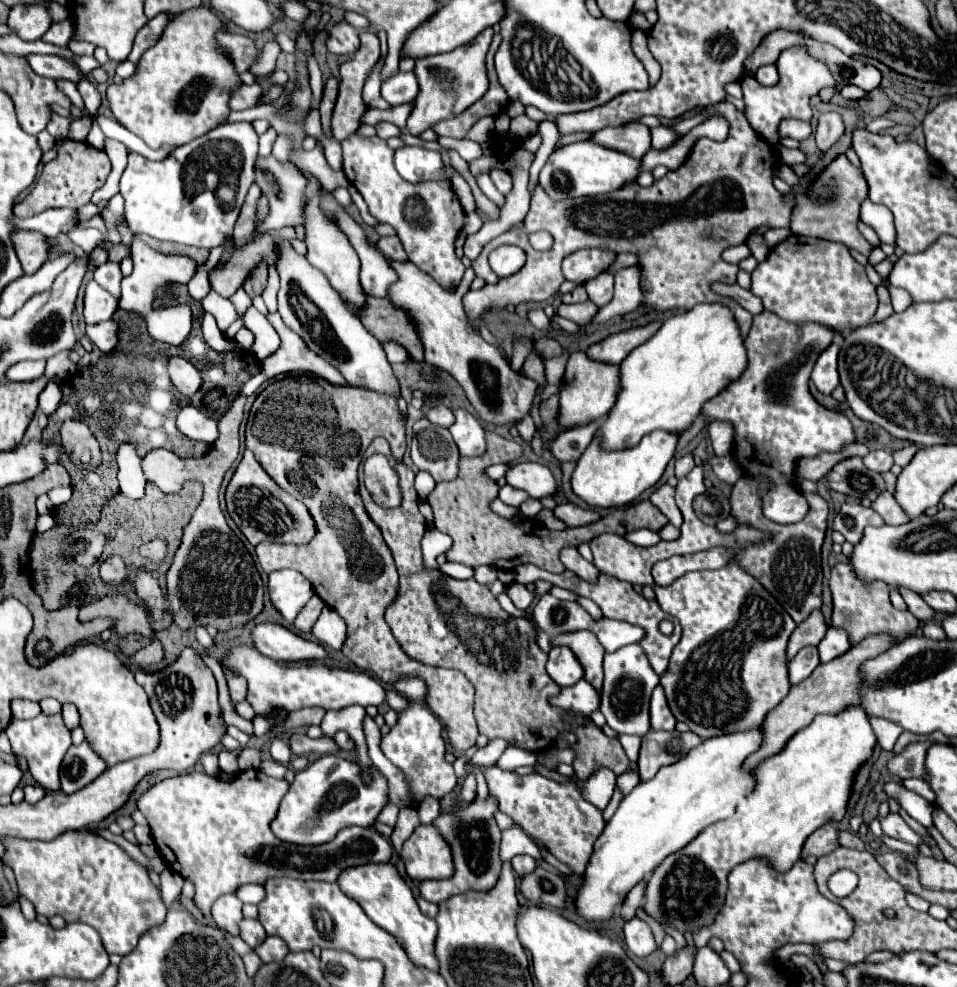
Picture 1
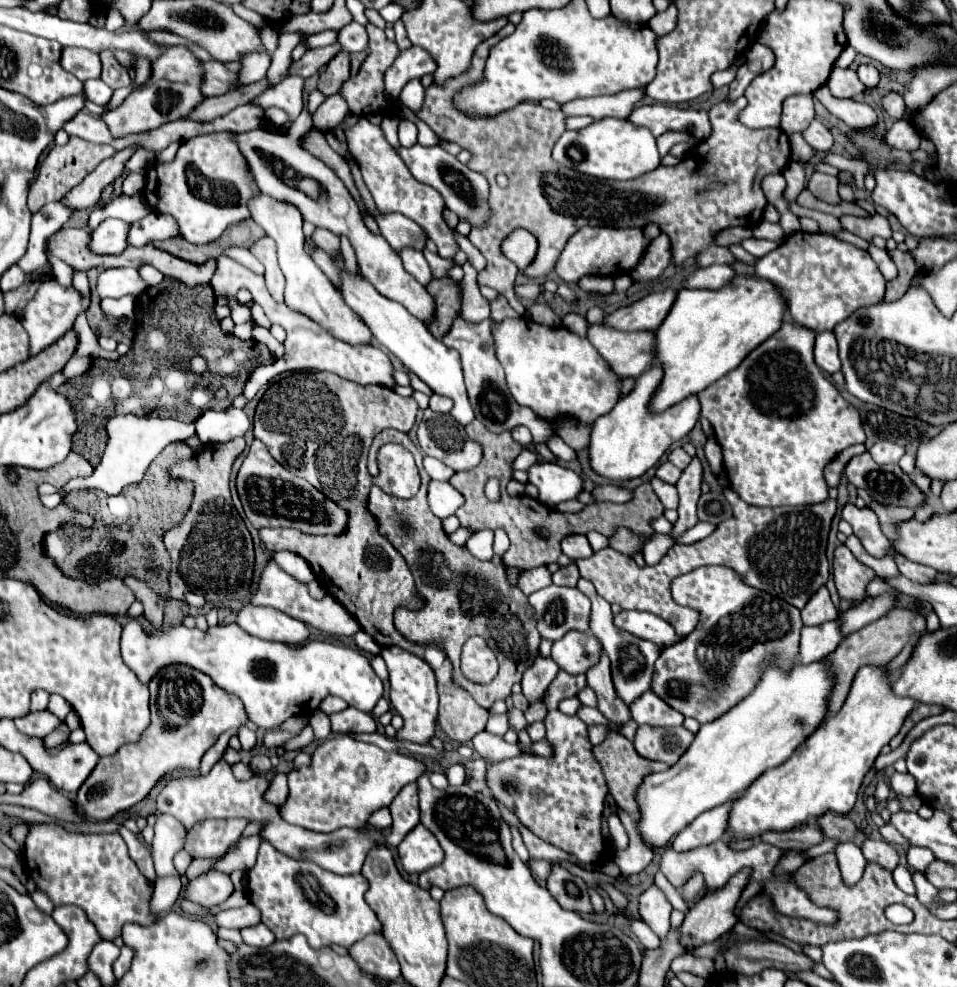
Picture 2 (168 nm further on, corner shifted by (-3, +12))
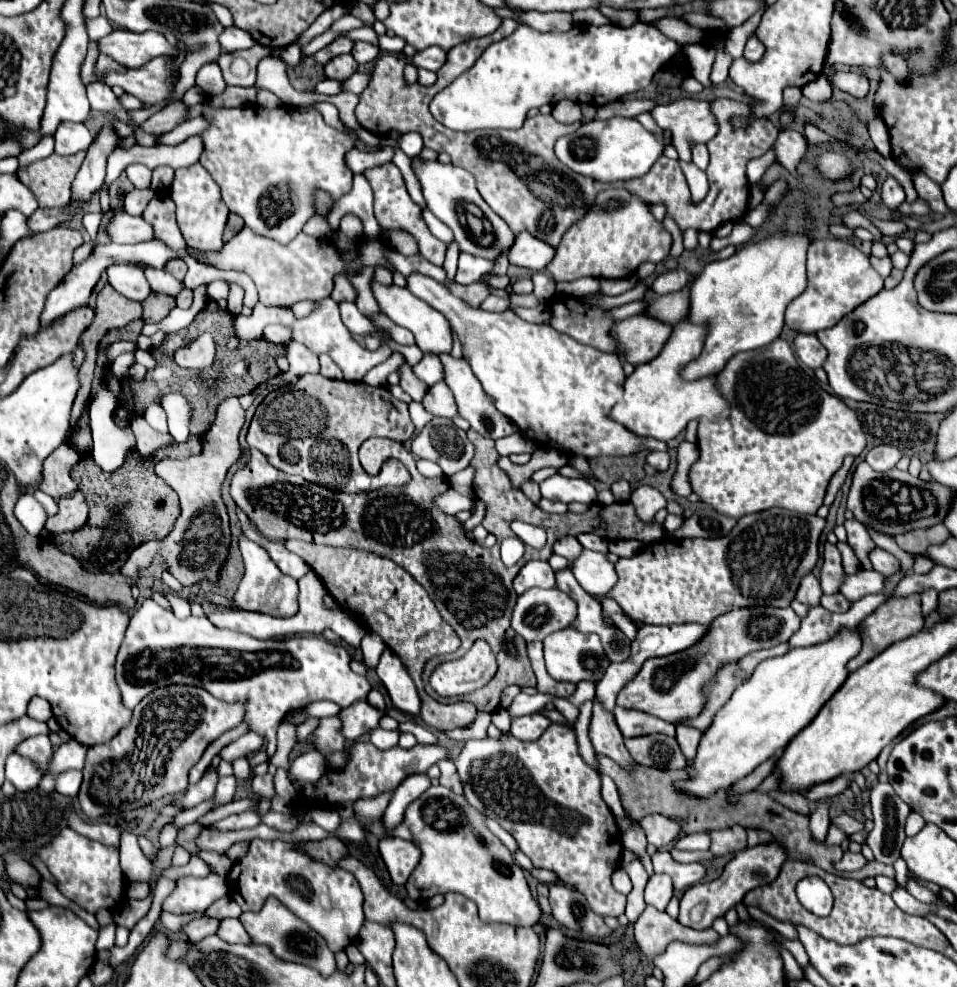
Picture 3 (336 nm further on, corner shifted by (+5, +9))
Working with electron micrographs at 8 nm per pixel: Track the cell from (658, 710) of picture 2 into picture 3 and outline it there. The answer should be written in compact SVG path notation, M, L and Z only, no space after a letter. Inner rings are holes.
M615 707L613 715L623 737L641 737L651 733L665 733L675 737L675 725L653 715L643 715L641 711L625 711L621 707Z

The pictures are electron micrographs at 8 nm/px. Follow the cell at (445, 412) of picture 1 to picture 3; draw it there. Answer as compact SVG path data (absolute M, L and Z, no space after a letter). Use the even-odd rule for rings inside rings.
M435 383L423 397L423 407L435 417L455 417L457 405L451 395L451 389L445 383Z

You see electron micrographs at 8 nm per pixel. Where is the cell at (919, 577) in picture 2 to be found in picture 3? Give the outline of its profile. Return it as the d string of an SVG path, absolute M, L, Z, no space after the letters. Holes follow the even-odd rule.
M875 547L875 551L871 551L869 559L871 559L873 569L885 577L889 577L891 573L895 573L899 569L899 561L895 559L895 555L891 555L889 551L885 551L881 547Z

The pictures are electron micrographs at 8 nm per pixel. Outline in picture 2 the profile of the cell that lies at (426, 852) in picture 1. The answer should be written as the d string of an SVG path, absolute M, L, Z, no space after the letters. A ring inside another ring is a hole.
M417 824L397 846L403 868L409 874L421 874L423 870L443 862L443 848L439 840L435 840L433 832L423 824Z

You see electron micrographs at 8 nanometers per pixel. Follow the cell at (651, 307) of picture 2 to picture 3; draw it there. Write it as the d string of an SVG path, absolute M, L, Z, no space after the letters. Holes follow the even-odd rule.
M693 281L683 289L683 291L675 291L675 293L667 293L667 295L653 295L651 291L647 291L645 299L651 301L649 309L645 313L649 313L651 317L665 321L665 323L679 323L683 317L689 315L689 291L691 291Z

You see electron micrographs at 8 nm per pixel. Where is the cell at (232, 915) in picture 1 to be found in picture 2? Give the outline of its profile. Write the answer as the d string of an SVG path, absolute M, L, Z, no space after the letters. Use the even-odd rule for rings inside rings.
M213 870L205 876L191 880L185 888L185 900L191 900L205 908L215 908L223 904L231 894L233 894L231 878L219 870Z

